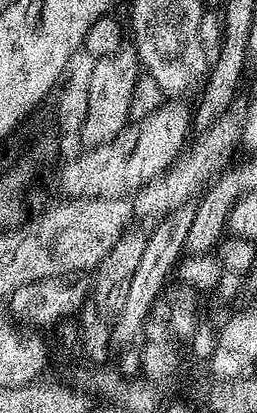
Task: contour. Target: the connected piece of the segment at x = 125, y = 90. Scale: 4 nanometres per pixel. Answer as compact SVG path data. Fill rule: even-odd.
M121 46L109 56L101 56L95 61L92 73L86 79L90 106L86 113L86 122L82 122L82 130L78 140L84 143L85 149L97 148L114 138L129 124L128 114L130 94L134 92L136 79L142 74L140 61L131 47Z

